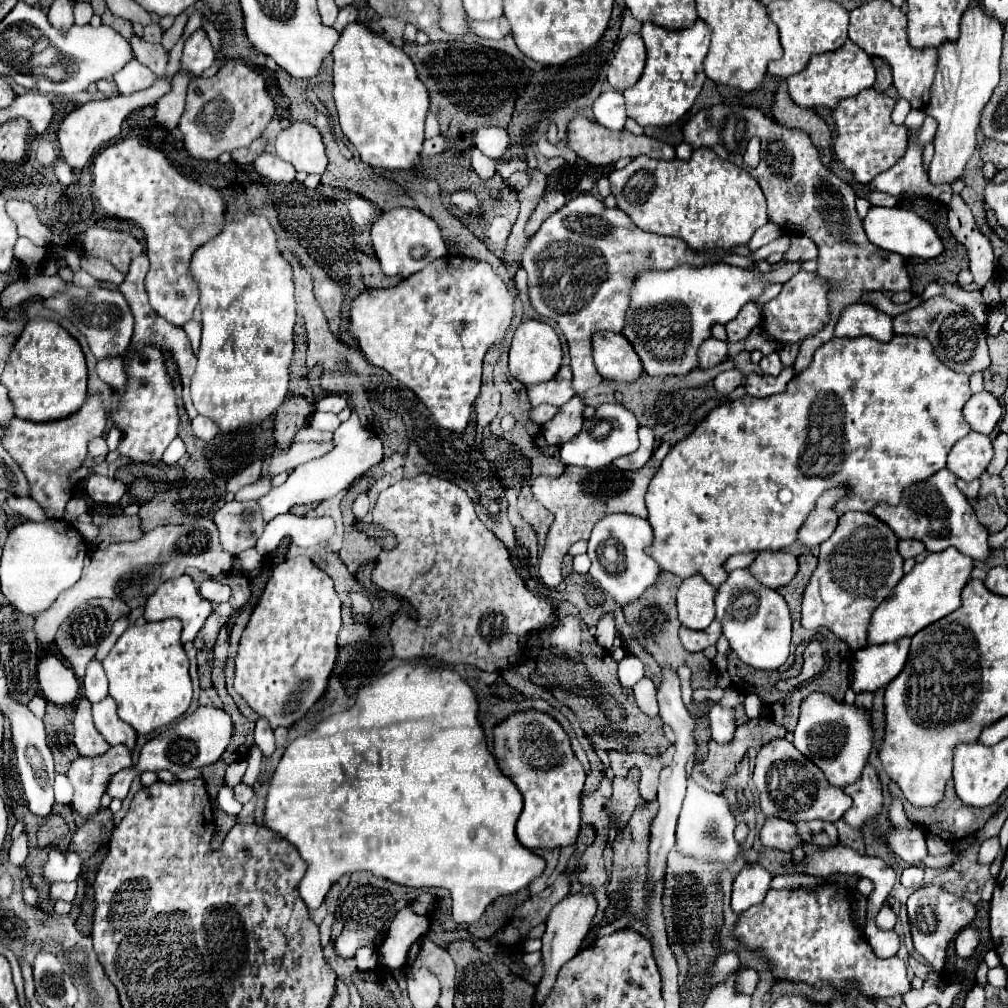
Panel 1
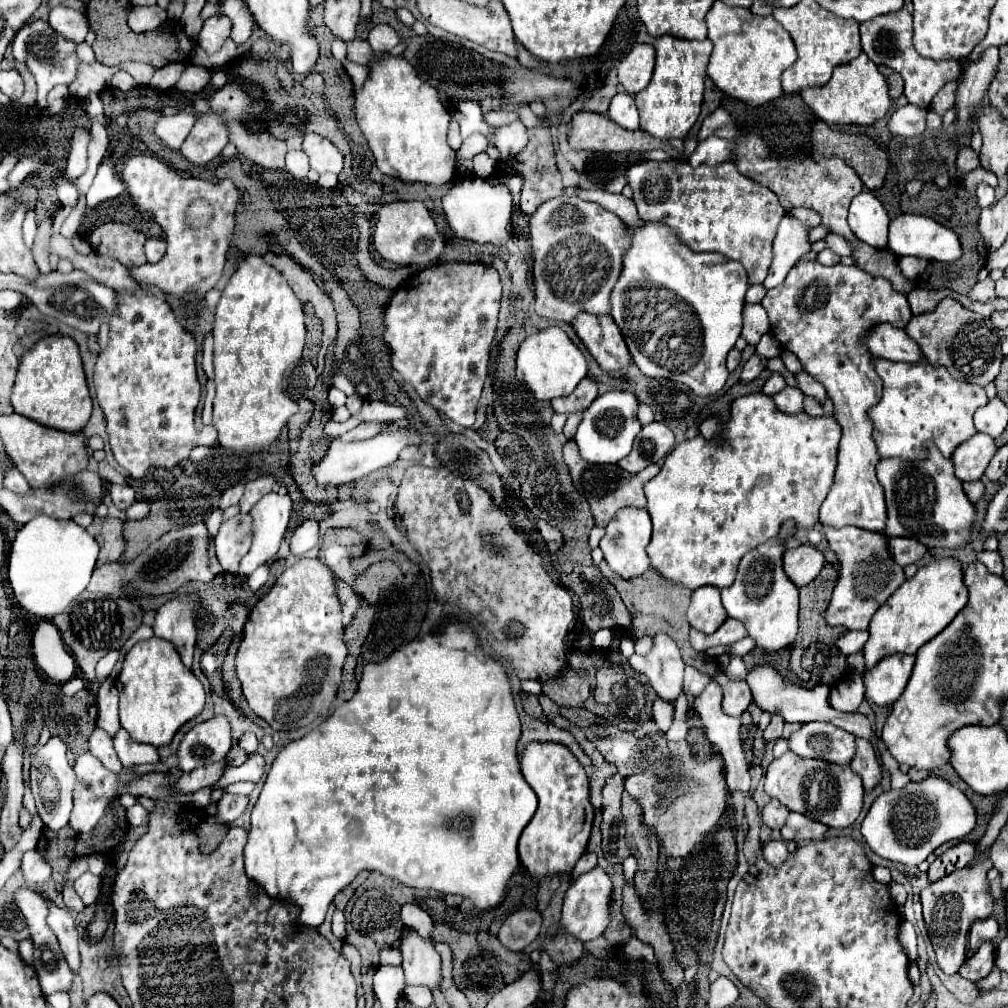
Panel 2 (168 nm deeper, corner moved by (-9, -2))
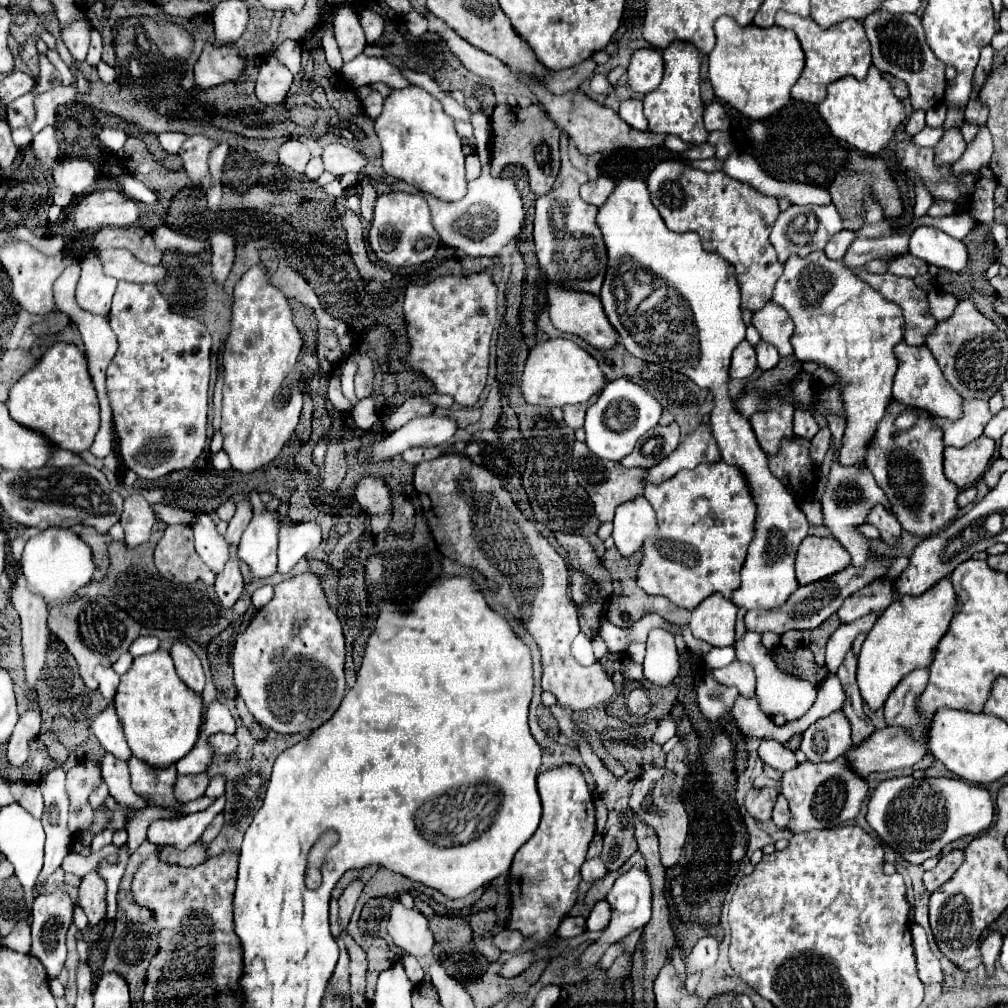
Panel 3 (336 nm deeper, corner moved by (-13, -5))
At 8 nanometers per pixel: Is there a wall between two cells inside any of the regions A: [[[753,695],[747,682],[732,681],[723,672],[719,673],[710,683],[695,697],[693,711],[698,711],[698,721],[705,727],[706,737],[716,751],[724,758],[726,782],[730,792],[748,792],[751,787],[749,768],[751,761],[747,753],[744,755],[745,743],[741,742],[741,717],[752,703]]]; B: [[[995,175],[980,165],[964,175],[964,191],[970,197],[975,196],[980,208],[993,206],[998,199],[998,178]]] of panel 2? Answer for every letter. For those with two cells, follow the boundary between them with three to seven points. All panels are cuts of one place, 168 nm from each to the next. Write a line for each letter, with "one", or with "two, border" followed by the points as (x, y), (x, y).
A: two, border (715, 679), (722, 689), (721, 709), (730, 716), (740, 720)
B: two, border (996, 189), (988, 183), (981, 182), (976, 187), (975, 195)

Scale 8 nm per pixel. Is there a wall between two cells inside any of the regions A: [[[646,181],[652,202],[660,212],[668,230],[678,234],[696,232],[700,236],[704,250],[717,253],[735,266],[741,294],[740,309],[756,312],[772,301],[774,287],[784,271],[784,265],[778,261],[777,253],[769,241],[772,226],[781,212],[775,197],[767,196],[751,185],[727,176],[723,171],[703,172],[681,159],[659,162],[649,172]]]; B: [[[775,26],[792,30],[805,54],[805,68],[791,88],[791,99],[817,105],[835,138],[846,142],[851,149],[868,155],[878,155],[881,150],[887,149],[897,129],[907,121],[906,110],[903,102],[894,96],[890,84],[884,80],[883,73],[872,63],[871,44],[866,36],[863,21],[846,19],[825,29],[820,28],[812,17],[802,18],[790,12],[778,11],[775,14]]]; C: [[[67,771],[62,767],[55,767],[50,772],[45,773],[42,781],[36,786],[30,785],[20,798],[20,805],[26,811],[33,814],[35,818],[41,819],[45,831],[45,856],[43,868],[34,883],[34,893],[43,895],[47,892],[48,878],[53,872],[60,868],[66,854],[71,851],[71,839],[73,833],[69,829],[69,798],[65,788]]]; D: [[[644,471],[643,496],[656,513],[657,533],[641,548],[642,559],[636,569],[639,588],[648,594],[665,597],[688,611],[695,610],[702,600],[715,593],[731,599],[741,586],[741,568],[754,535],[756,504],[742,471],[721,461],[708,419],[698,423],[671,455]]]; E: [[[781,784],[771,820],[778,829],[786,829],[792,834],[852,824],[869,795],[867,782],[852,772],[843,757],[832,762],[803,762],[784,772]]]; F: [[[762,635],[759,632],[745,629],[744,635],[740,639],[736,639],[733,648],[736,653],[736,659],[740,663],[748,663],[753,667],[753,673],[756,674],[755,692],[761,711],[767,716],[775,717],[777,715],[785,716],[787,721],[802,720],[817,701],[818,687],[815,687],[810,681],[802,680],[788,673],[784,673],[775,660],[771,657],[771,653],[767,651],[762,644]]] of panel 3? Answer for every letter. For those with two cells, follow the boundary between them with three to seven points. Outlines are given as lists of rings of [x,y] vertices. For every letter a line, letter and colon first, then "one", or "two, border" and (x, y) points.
A: one
B: two, border (872, 64), (862, 79), (848, 74), (833, 81), (826, 88), (825, 97), (817, 105)
C: two, border (37, 787), (42, 794), (43, 801), (41, 818)
D: two, border (721, 461), (713, 463), (704, 462), (693, 468), (680, 469), (662, 483), (645, 485)
E: two, border (779, 792), (787, 801), (789, 809), (790, 819), (786, 823), (785, 828)
F: one

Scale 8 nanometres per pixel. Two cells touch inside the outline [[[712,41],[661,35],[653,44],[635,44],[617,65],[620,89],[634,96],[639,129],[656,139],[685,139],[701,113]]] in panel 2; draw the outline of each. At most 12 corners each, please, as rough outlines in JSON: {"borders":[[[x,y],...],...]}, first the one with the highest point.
{"borders":[[[655,38],[639,129],[684,140],[701,113],[713,44]],[[635,44],[617,65],[620,89],[633,96],[653,77],[653,44]]]}

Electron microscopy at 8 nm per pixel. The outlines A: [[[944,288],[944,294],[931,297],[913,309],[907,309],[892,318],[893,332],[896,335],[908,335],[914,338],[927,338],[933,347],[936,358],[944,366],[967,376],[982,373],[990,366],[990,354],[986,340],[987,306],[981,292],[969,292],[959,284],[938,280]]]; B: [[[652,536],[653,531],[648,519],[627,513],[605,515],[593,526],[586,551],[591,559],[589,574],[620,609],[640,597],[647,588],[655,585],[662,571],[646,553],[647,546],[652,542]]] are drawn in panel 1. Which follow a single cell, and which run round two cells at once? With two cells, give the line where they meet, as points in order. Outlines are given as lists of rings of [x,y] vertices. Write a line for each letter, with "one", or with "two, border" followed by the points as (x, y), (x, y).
A: two, border (943, 294), (970, 312), (984, 329)
B: one

